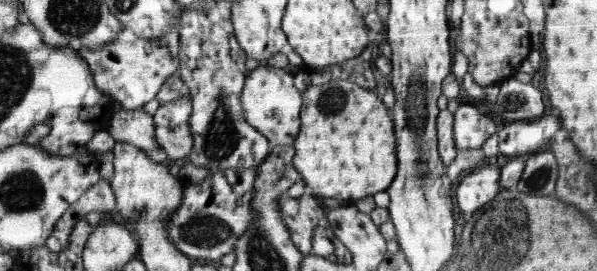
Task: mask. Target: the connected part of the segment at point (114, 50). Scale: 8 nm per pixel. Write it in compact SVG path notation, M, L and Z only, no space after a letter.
M178 23L165 35L152 39L138 37L122 24L119 37L107 45L100 49L83 47L77 52L89 63L98 91L110 98L116 111L133 110L154 99L166 78L179 71L179 39Z

